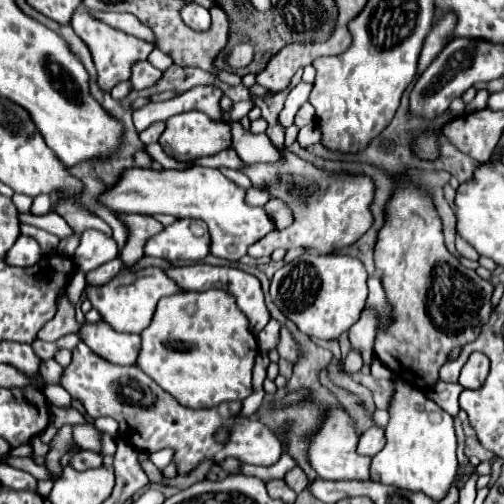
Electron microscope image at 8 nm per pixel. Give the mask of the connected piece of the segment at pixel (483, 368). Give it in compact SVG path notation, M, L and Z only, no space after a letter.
M480 352L472 353L460 373L460 385L476 389L488 377L488 359Z

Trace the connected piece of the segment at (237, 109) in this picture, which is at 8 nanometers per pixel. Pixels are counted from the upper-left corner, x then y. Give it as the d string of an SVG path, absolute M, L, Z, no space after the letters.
M240 101L240 103L234 103L230 115L224 113L224 121L228 123L234 123L234 121L240 121L244 115L248 115L248 111L254 109L254 101Z

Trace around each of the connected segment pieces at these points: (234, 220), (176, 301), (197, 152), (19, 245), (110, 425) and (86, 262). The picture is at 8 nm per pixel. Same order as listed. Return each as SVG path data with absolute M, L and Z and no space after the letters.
M194 165L188 171L154 171L154 169L128 169L118 185L106 191L100 201L106 201L116 211L124 213L170 213L178 219L202 219L208 223L212 237L212 255L238 261L248 253L248 247L276 229L272 217L264 207L246 203L246 189L224 177L218 169Z
M208 289L200 293L182 291L162 297L150 327L140 337L142 349L136 365L180 405L190 409L208 409L226 401L242 401L252 393L252 367L258 355L258 343L250 331L248 317L238 309L234 295L224 289Z
M186 111L180 115L172 115L170 119L166 119L166 129L160 135L160 145L162 149L182 161L182 163L194 163L196 157L204 157L204 155L214 155L226 147L230 147L230 125L228 123L216 123L210 121L202 111Z
M20 235L4 259L6 259L6 265L12 265L12 267L32 267L42 257L44 253L32 237Z
M104 417L104 419L96 419L94 421L94 427L98 429L98 431L102 431L102 433L108 433L108 435L116 435L116 431L118 431L118 423L114 421L114 419L110 419L110 417Z
M86 231L82 235L82 243L76 249L76 269L80 269L82 273L88 273L108 261L112 261L118 255L118 247L116 241L100 231Z

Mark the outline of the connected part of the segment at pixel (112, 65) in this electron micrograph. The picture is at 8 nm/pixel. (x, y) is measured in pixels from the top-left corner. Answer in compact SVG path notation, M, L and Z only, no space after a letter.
M78 9L72 15L70 25L76 31L76 35L88 45L88 49L92 53L92 59L96 63L96 69L98 69L98 85L104 91L110 91L120 81L128 81L130 65L134 65L134 61L148 59L148 53L154 49L150 43L146 43L146 41L142 41L142 39L138 39L134 35L128 35L128 33L124 33L120 29L114 29L114 27L98 21L96 17L92 17L90 9Z

